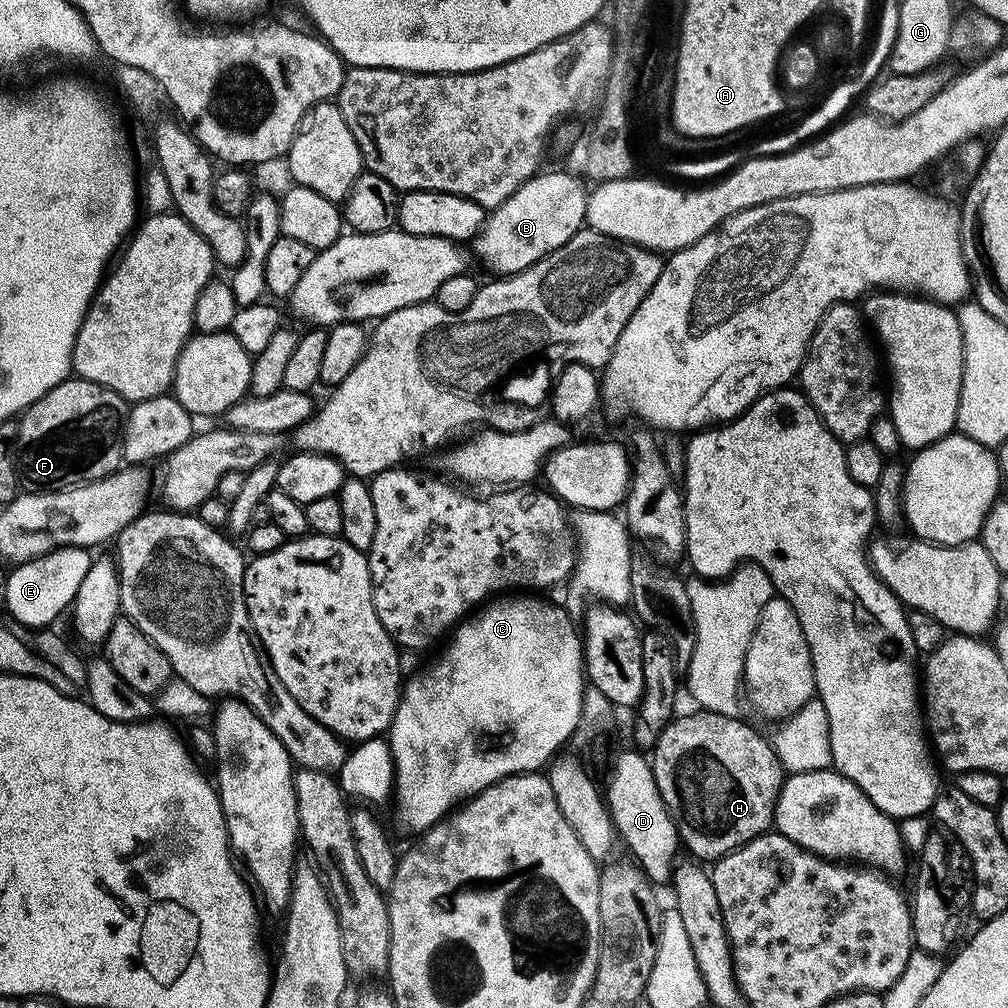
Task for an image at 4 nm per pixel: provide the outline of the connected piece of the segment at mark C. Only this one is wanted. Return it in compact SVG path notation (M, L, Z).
M508 594L503 598L485 603L479 610L455 625L451 633L452 641L444 648L444 653L423 670L417 671L403 685L400 704L396 707L396 716L390 729L390 747L394 757L394 800L400 803L400 820L416 834L423 834L433 824L444 819L461 802L478 795L490 785L507 776L518 776L521 772L534 772L543 769L561 751L560 748L571 736L577 735L580 726L580 715L584 709L586 691L586 672L582 636L572 625L572 620L556 604L547 604L544 600L535 600L532 594Z

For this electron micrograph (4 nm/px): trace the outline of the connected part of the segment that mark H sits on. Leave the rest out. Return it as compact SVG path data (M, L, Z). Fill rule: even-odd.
M695 710L689 716L677 715L668 721L663 728L659 729L658 735L655 737L654 743L651 745L650 763L652 773L654 774L654 782L658 786L658 794L662 794L662 802L666 806L666 810L671 814L672 820L676 823L676 831L680 834L680 843L686 849L689 848L691 855L700 862L715 862L720 857L733 852L735 848L741 848L743 844L750 843L754 838L765 835L773 827L774 817L776 815L776 799L780 793L780 787L783 786L786 779L786 769L780 765L780 759L773 748L769 737L762 736L756 729L740 720L739 715L727 716L726 714L718 714L717 712L709 712L707 710Z

